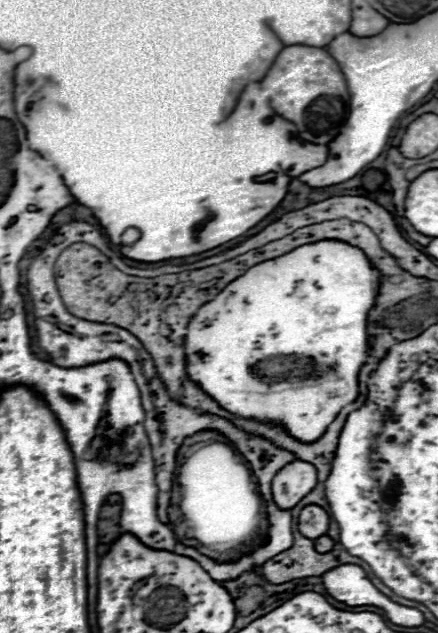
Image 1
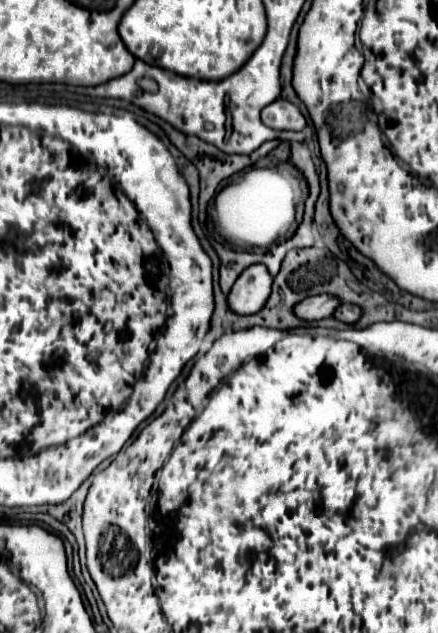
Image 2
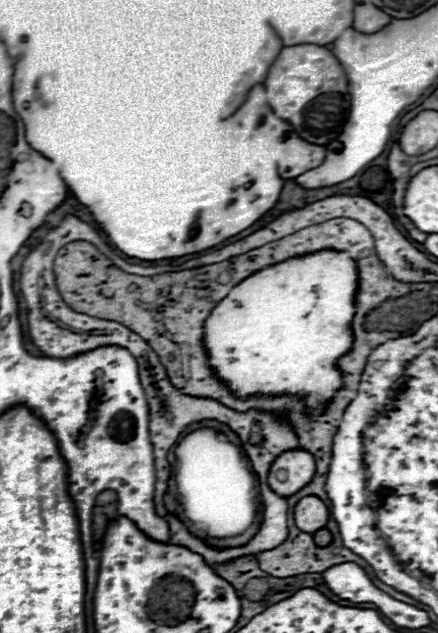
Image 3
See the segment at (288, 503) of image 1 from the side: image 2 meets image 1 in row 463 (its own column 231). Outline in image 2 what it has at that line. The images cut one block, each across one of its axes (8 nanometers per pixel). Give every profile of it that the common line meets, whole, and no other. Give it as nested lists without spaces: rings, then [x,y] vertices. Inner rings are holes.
[[[254,264],[246,268],[246,272],[242,272],[232,292],[228,294],[230,308],[234,308],[234,312],[238,314],[260,312],[272,294],[272,282],[274,278],[264,264]]]

